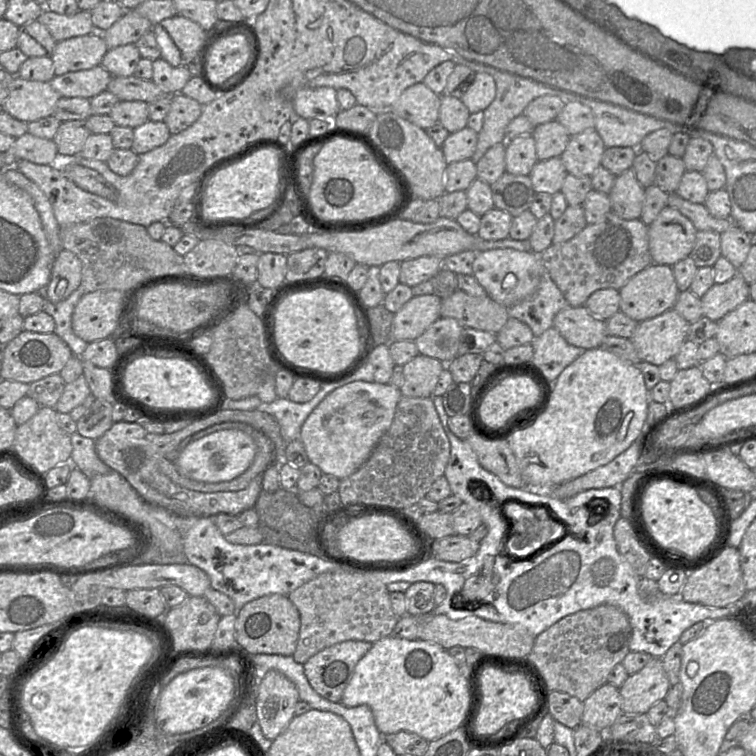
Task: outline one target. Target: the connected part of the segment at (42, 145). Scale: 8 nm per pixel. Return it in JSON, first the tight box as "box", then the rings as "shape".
{"box":[9,133,58,165],"shape":[[[26,133],[15,139],[9,155],[16,160],[27,160],[39,165],[51,164],[58,154],[52,139],[43,139]]]}

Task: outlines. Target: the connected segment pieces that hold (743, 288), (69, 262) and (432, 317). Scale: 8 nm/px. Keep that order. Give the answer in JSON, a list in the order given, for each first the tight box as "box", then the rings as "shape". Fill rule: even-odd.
[{"box":[701,275,749,322],"shape":[[[736,275],[723,284],[714,284],[701,298],[703,317],[718,322],[749,299],[749,284]]]},{"box":[45,249,82,303],"shape":[[[61,249],[52,264],[45,299],[58,303],[67,299],[81,284],[82,263],[73,252]]]},{"box":[391,294,442,341],"shape":[[[436,294],[413,296],[394,314],[391,341],[414,341],[441,317],[442,299]]]}]

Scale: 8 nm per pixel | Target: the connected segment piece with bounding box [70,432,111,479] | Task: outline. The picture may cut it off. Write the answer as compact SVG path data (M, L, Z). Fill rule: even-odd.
M75 432L71 436L72 454L70 464L81 470L89 479L106 474L111 469L99 458L95 449L95 440Z

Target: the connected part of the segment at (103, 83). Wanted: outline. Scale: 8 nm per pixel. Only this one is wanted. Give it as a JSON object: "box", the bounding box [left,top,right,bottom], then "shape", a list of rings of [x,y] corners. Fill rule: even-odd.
{"box":[49,65,112,99],"shape":[[[99,65],[88,70],[55,76],[49,84],[60,98],[92,99],[108,90],[112,78],[111,73]]]}

